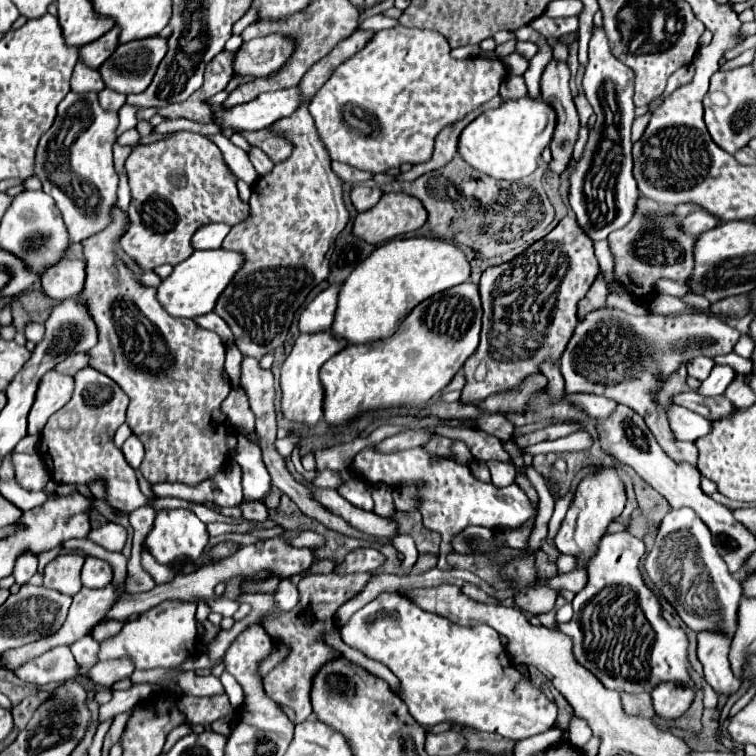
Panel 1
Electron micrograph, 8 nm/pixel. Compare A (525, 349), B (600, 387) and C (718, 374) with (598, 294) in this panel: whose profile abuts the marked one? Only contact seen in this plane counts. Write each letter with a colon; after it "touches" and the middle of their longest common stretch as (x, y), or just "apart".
A: touches (584, 295)
B: touches (593, 311)
C: apart

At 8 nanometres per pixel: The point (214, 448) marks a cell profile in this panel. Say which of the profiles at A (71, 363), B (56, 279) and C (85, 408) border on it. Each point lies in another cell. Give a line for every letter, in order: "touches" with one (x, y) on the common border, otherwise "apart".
A: touches (89, 358)
B: touches (85, 277)
C: touches (116, 384)

